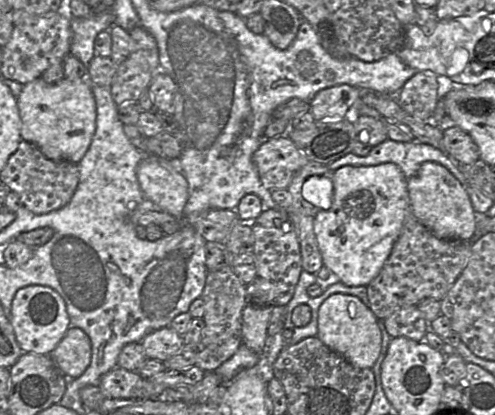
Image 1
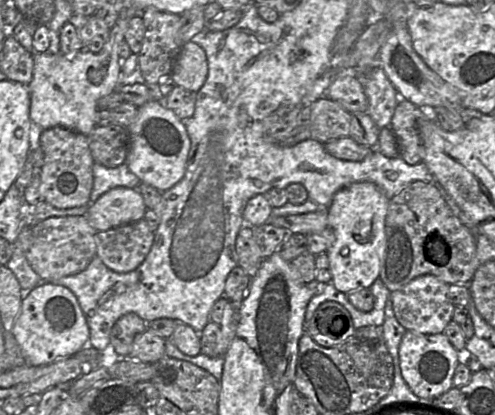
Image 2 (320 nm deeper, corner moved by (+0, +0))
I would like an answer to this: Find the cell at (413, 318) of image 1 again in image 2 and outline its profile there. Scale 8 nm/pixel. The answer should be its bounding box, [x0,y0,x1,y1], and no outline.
[391,274,455,334]

